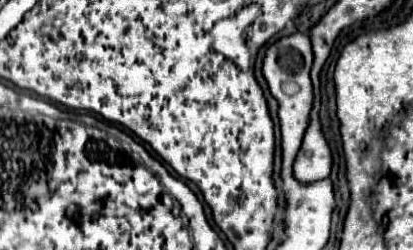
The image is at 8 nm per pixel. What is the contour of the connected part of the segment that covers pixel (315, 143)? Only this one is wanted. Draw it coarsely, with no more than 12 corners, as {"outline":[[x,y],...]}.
{"outline":[[311,110],[293,176],[303,186],[327,178],[333,162]]}

